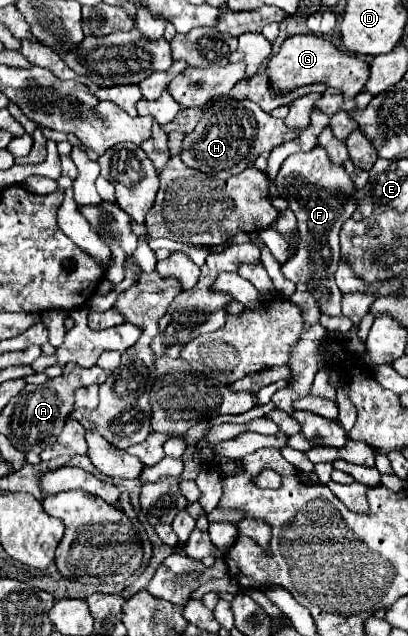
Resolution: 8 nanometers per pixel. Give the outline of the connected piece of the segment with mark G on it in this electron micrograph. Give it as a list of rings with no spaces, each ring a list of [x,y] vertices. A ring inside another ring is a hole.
[[[299,34],[291,36],[281,44],[279,54],[269,60],[267,66],[269,86],[275,94],[287,94],[301,86],[309,84],[325,84],[327,88],[337,88],[343,92],[345,100],[353,100],[365,86],[369,78],[369,64],[359,60],[353,54],[337,50],[331,42],[313,36],[313,34]]]

